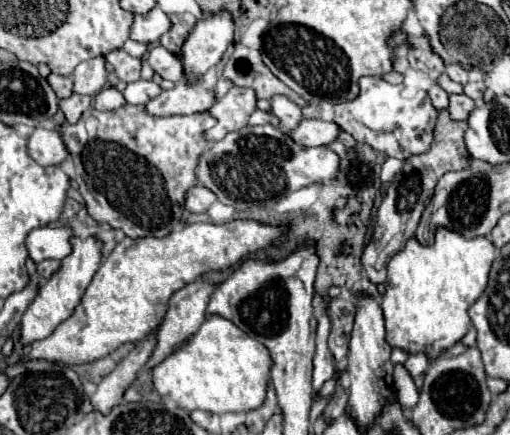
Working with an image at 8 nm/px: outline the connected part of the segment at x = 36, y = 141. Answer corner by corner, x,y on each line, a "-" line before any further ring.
37,127
33,135
29,137
27,143
27,153
33,157
35,163
49,167
49,165
59,165
67,159
67,147
63,145
61,135
55,129
43,129

